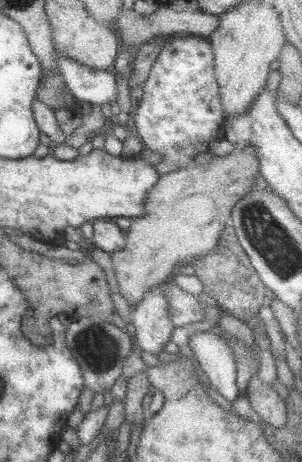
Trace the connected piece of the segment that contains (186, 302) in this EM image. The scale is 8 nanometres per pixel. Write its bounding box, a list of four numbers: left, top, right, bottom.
[165,281,206,327]

